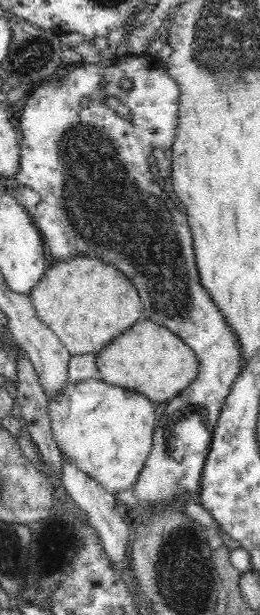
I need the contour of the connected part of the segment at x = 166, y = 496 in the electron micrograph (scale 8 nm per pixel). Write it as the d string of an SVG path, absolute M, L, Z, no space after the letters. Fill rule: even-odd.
M120 51L107 63L99 60L96 63L80 61L76 64L67 64L66 74L57 76L55 70L51 75L46 75L31 85L19 115L23 138L20 141L20 173L16 180L39 195L40 201L31 215L31 220L42 235L44 246L49 253L48 257L53 263L75 257L93 257L105 261L107 265L117 267L121 273L125 273L125 277L135 277L131 281L139 291L143 313L147 315L143 319L155 321L169 328L197 354L199 373L189 387L168 402L165 415L157 418L151 453L140 469L135 483L130 488L113 494L116 505L126 509L127 515L143 513L149 507L157 507L157 511L164 506L180 507L183 500L200 492L204 467L201 467L199 475L175 473L183 467L181 461L175 461L171 457L170 451L167 453L167 443L175 437L181 415L205 415L207 429L213 433L227 395L231 393L231 387L241 369L238 339L224 322L211 296L200 284L187 216L181 213L176 204L175 207L167 207L167 193L163 189L157 189L155 179L158 176L149 166L148 159L152 155L161 156L166 150L172 149L177 139L179 82L169 74L165 61L157 54ZM121 77L133 80L134 88L129 93L123 93L119 89L117 81ZM103 81L106 84L104 90L101 90L99 85ZM111 97L119 99L125 107L129 107L135 126L121 118L113 107L107 105Z

